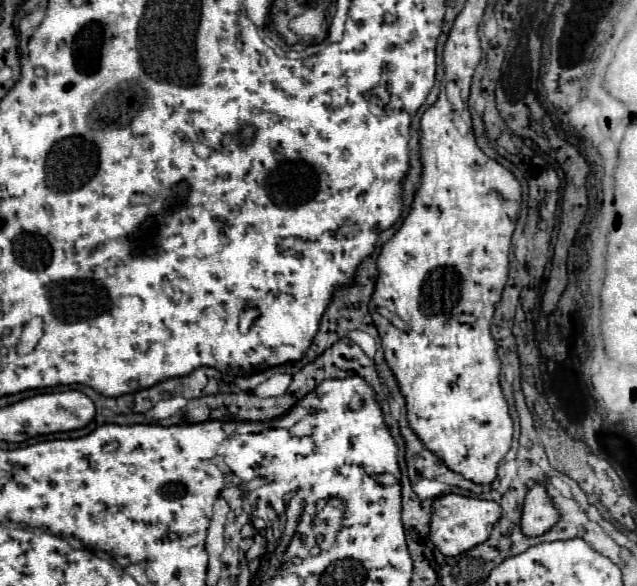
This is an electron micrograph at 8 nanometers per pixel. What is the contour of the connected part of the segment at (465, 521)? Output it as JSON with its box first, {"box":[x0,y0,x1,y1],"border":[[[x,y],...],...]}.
{"box":[431,494,501,556],"border":[[[447,494],[447,496],[437,498],[434,500],[431,510],[431,542],[445,556],[459,556],[463,552],[475,548],[477,544],[485,542],[489,538],[495,522],[501,518],[501,508],[497,502],[467,498],[467,496],[457,496],[457,494]]]}

